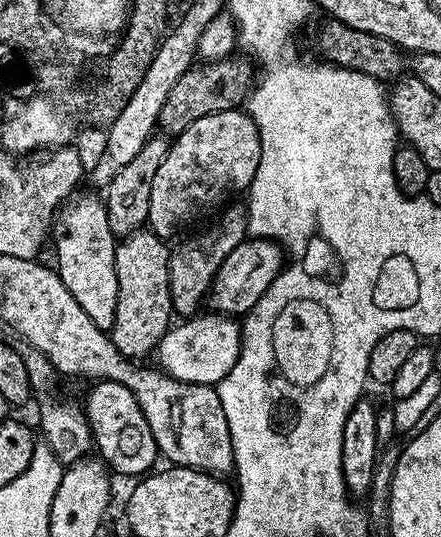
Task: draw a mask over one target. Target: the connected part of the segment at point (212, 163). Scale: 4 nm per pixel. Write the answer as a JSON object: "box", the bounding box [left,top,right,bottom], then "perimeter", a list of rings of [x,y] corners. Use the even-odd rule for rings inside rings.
{"box":[148,108,260,238],"perimeter":[[[232,108],[191,122],[187,130],[176,133],[167,158],[163,158],[159,170],[155,170],[149,199],[148,231],[170,238],[180,228],[195,223],[204,212],[220,209],[228,196],[249,189],[255,170],[259,170],[260,157],[259,130],[248,111]]]}

